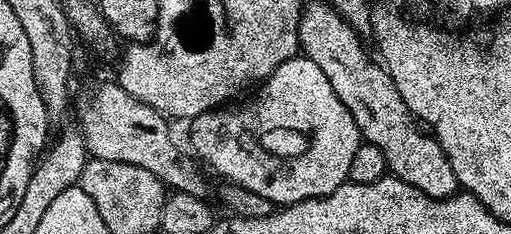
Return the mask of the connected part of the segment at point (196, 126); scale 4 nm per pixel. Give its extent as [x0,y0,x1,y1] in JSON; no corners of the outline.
[191,56,362,208]

